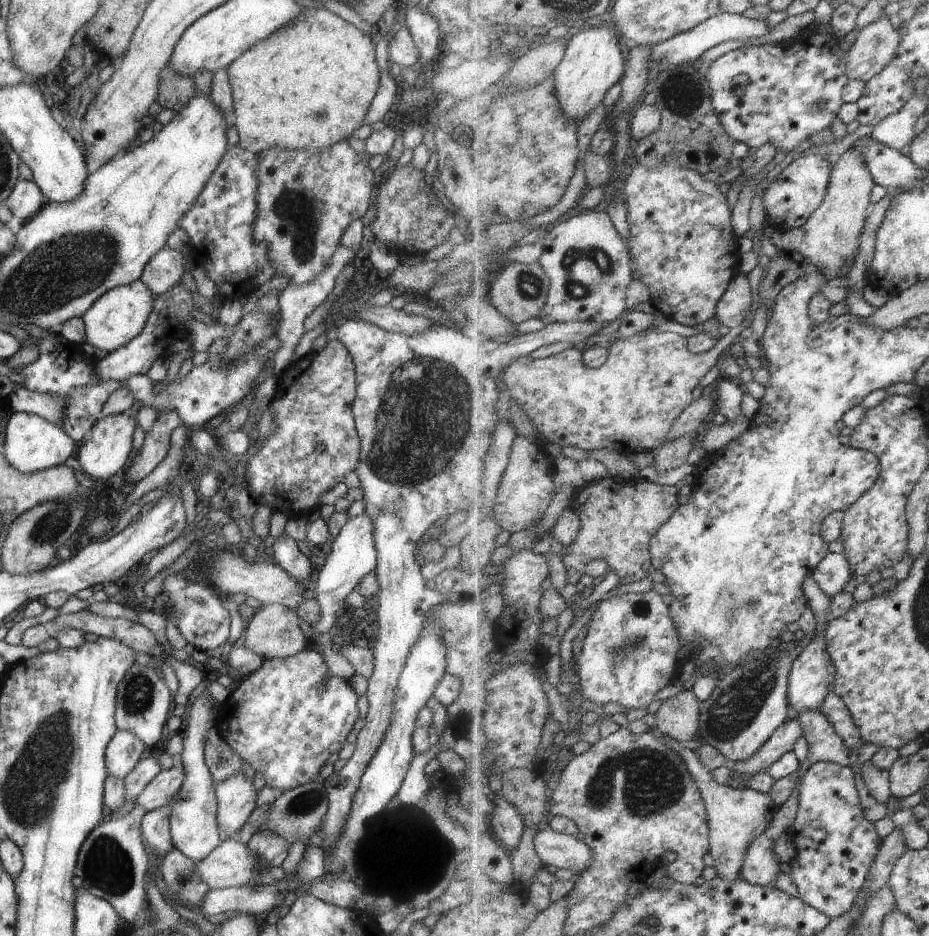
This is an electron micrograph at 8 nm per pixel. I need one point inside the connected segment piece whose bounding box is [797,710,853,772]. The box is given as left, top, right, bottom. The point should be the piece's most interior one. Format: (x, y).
(825, 744)

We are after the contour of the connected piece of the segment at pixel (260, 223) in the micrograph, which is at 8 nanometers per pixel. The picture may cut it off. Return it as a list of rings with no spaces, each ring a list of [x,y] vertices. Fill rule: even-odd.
[[[346,139],[320,149],[282,149],[269,147],[256,153],[255,214],[253,238],[266,244],[268,262],[277,276],[288,276],[289,283],[313,282],[330,261],[349,222],[365,214],[375,191],[378,174],[367,167],[370,154],[356,154]]]

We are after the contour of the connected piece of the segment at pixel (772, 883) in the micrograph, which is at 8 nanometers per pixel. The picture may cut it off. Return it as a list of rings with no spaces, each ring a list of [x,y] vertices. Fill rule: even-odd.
[[[763,834],[747,849],[742,875],[744,880],[751,884],[777,889],[777,881],[783,874],[781,863],[775,852],[775,841],[769,840],[769,837]]]

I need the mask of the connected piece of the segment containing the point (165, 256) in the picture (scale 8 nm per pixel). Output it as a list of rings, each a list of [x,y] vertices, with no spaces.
[[[165,246],[149,258],[139,279],[152,293],[160,295],[180,282],[185,269],[185,256]]]

